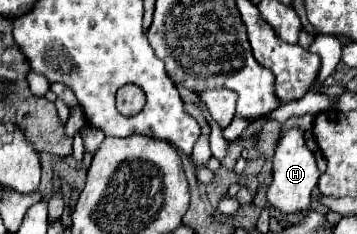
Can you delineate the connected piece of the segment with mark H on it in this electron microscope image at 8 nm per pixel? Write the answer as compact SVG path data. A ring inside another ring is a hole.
M298 128L288 130L280 136L276 152L274 152L274 170L272 170L272 184L268 186L266 200L272 208L282 214L308 214L312 202L312 190L316 188L320 174L316 168L314 154L308 150L304 136Z

